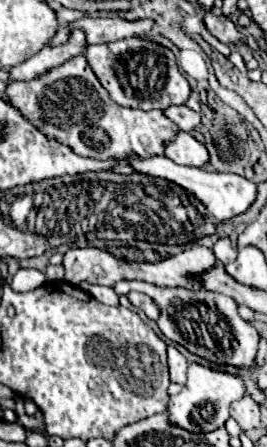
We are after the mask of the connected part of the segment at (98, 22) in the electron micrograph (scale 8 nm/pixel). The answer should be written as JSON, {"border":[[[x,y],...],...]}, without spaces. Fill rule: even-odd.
{"border":[[[119,16],[83,18],[83,20],[77,20],[59,28],[51,44],[63,44],[69,38],[71,28],[83,28],[87,34],[87,44],[107,44],[107,42],[115,42],[115,40],[123,40],[123,38],[131,38],[139,34],[149,34],[153,24],[155,22],[149,18],[145,20],[125,20]]]}

